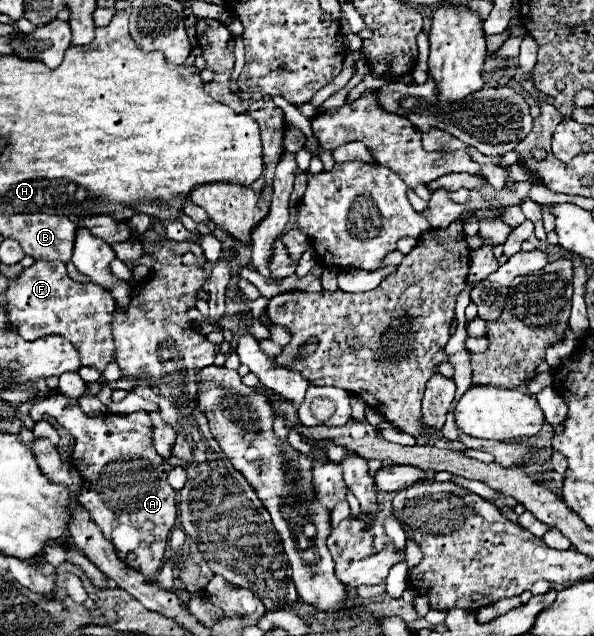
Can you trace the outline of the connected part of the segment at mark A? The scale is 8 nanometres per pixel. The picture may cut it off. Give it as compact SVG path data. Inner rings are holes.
M53 394L31 408L35 420L41 418L41 406L43 416L55 418L75 438L73 466L85 480L79 502L89 510L103 536L111 538L119 560L139 570L147 580L153 580L163 564L167 538L177 518L177 492L165 480L171 466L153 448L149 414L87 416L81 412L77 400Z

